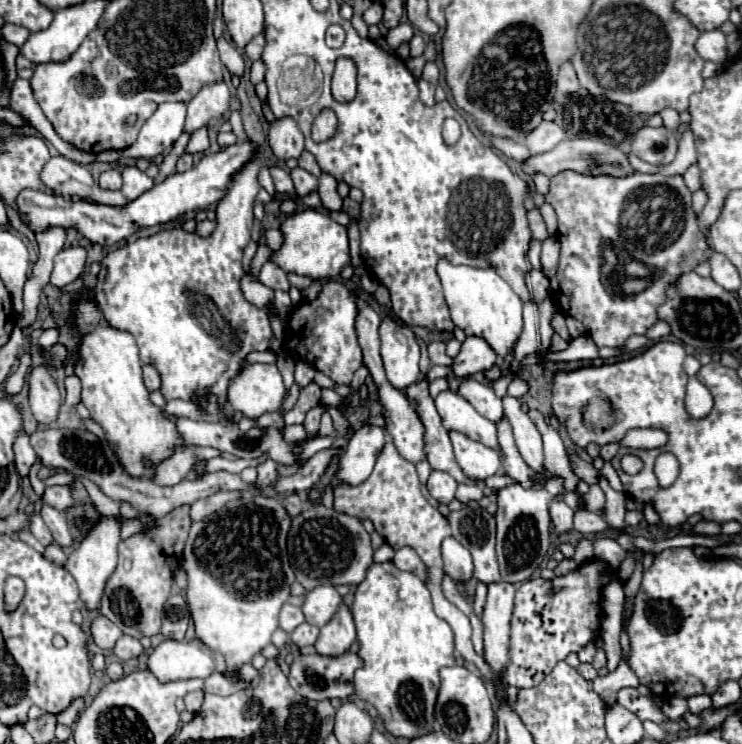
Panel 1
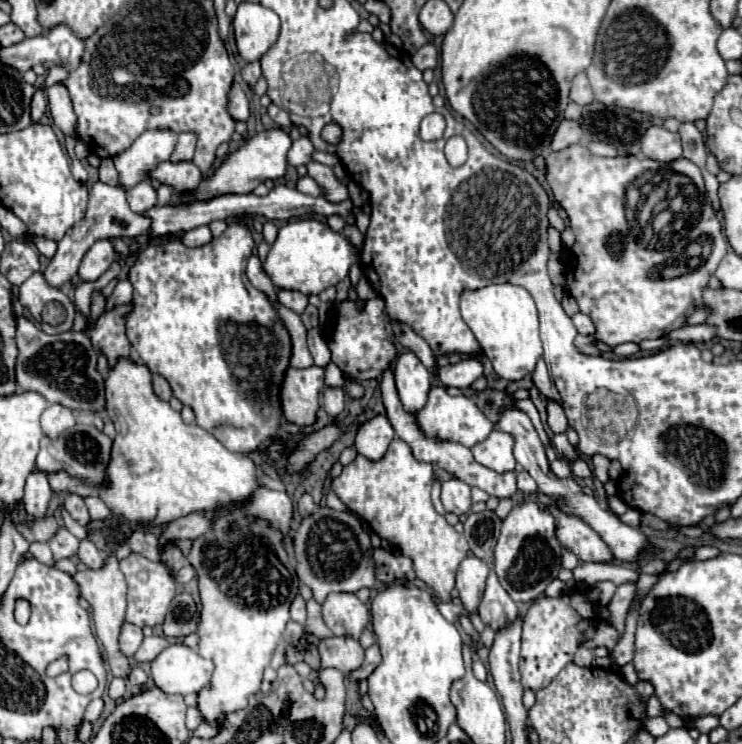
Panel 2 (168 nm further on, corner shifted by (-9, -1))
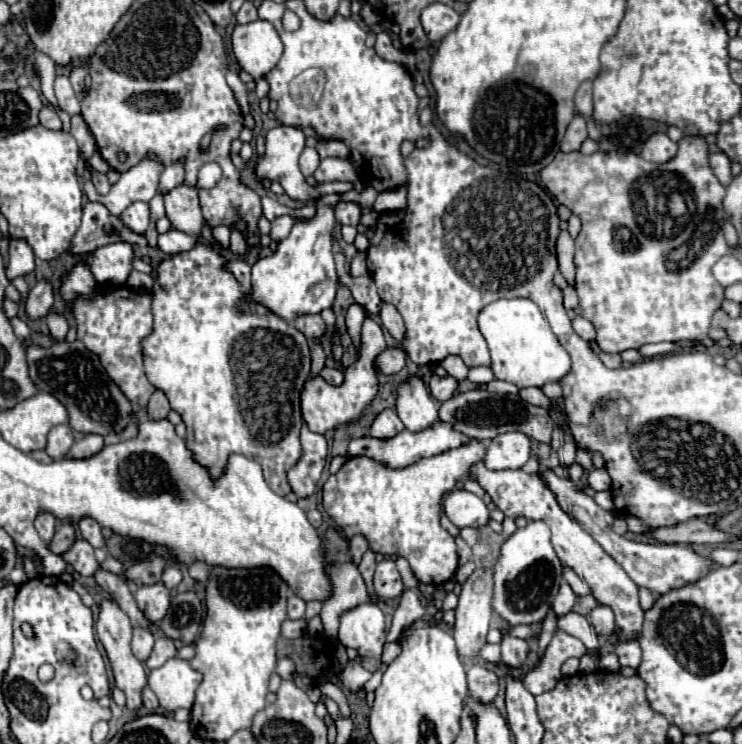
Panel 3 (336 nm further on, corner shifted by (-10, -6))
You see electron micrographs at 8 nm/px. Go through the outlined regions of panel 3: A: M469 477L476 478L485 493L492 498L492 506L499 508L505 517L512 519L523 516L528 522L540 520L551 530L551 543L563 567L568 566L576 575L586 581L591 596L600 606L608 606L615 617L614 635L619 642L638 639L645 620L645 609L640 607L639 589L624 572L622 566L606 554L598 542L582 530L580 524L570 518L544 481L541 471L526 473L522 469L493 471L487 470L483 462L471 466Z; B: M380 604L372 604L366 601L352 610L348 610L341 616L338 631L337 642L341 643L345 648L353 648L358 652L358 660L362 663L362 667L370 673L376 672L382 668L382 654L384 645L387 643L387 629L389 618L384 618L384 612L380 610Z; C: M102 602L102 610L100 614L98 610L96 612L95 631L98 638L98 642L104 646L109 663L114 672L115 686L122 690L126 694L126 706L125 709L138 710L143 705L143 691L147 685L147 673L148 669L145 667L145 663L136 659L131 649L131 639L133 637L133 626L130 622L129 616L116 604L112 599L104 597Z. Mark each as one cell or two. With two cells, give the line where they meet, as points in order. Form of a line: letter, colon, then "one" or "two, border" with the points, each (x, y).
A: one
B: one
C: one

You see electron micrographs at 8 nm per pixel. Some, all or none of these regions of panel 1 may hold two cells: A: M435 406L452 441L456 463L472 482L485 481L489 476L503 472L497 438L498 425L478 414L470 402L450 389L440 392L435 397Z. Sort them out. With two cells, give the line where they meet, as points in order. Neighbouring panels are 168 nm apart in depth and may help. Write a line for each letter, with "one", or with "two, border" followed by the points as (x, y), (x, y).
A: two, border (448, 432), (452, 430), (459, 431), (471, 439), (481, 441), (498, 449)

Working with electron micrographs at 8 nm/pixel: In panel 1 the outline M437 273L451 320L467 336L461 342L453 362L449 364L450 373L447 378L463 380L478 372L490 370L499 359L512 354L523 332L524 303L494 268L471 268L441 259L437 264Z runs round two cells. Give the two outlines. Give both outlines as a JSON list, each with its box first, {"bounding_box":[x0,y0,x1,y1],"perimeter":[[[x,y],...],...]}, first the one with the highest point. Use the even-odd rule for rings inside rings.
[{"bounding_box":[437,259,524,360],"perimeter":[[[446,259],[439,260],[437,273],[454,325],[466,336],[484,339],[498,360],[512,354],[523,332],[524,303],[516,292],[512,291],[508,282],[501,278],[494,268],[480,269],[454,265]]]},{"bounding_box":[447,336,497,378],"perimeter":[[[467,336],[464,342],[461,342],[461,348],[453,362],[449,364],[450,373],[447,378],[471,378],[470,376],[478,372],[490,370],[497,361],[496,354],[484,339]]]}]

